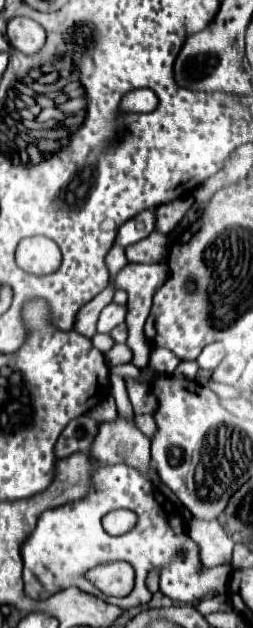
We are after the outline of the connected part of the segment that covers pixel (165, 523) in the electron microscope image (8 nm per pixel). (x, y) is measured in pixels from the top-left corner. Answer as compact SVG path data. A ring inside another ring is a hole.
M113 464L113 466L103 466L99 472L95 472L93 482L97 486L97 490L93 494L89 494L87 498L79 500L79 502L71 502L53 510L45 510L39 520L35 530L27 536L27 540L23 542L21 548L21 556L23 556L23 580L27 578L27 596L33 600L47 600L49 596L77 586L83 592L89 592L93 596L103 598L109 604L117 604L121 608L137 608L137 606L145 606L151 602L153 594L149 592L145 580L149 576L149 572L159 570L159 588L165 596L173 598L173 600L181 600L181 602L193 602L203 598L209 592L227 592L229 588L229 576L231 576L231 566L215 566L215 568L203 568L199 562L199 550L195 546L195 542L189 538L187 528L183 524L183 516L181 516L181 528L179 528L179 508L175 508L157 488L153 488L153 484L149 484L149 480L145 480L145 476L141 476L135 468L129 468L125 464ZM117 508L127 508L133 510L137 514L137 526L117 538L111 538L109 534L103 532L101 526L101 518ZM113 560L127 560L133 568L135 568L135 588L129 596L125 598L111 598L107 594L103 594L101 590L93 588L85 578L83 572L103 564L103 562L113 562Z

